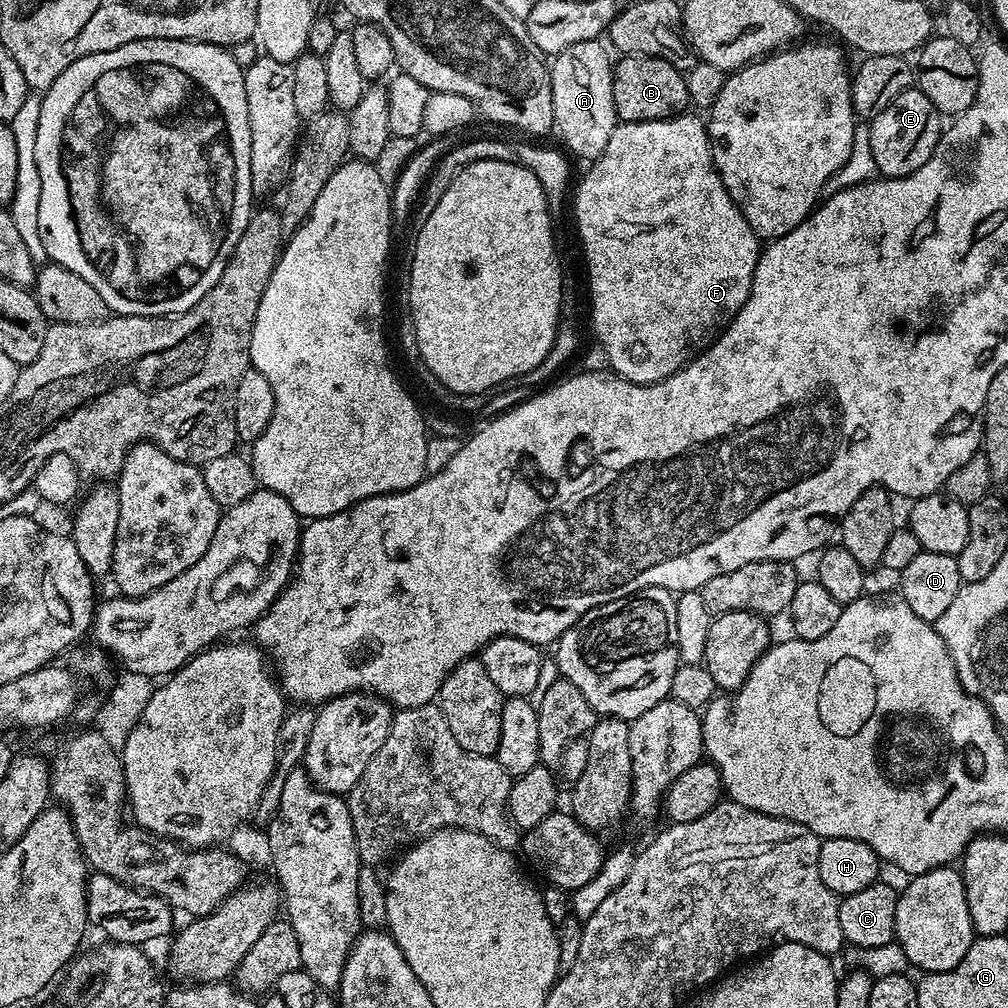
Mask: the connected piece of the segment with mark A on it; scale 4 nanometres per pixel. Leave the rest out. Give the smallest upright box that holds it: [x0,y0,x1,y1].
[550,39,617,162]

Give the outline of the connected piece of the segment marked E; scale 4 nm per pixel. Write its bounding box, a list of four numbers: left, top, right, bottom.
[867,86,942,178]

